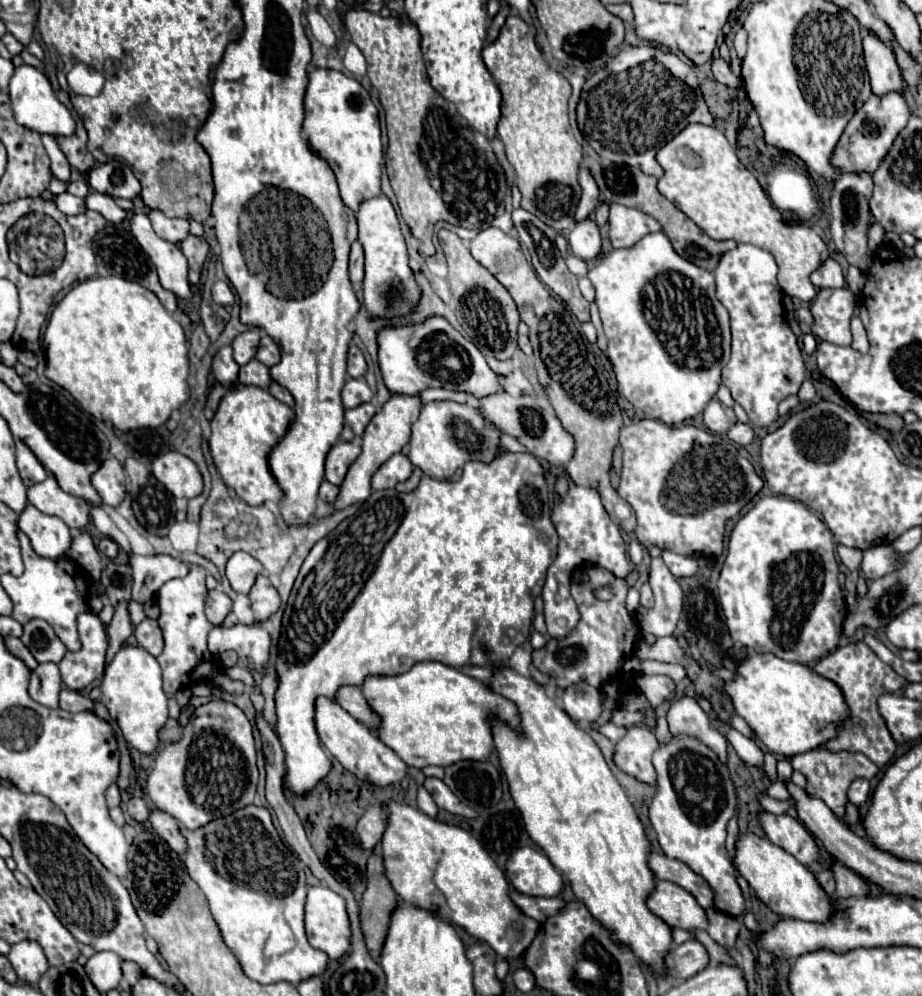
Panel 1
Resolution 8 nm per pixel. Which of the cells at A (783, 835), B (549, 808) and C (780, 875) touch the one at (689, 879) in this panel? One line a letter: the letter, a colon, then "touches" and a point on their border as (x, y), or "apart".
A: apart
B: touches (648, 866)
C: apart

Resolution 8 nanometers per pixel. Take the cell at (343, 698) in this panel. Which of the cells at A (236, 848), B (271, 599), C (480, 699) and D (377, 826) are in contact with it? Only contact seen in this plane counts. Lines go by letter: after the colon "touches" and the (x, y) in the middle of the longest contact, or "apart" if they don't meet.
A: apart
B: apart
C: touches (370, 708)
D: apart

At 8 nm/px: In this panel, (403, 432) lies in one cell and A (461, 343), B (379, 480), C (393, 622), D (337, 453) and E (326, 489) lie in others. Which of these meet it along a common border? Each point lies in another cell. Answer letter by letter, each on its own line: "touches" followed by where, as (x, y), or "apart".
A: touches (405, 394)
B: touches (380, 466)
C: touches (365, 499)
D: touches (352, 462)
E: touches (336, 497)

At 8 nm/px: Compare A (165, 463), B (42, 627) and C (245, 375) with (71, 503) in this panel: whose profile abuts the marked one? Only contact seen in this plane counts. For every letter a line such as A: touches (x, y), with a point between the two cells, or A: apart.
A: apart
B: apart
C: apart

